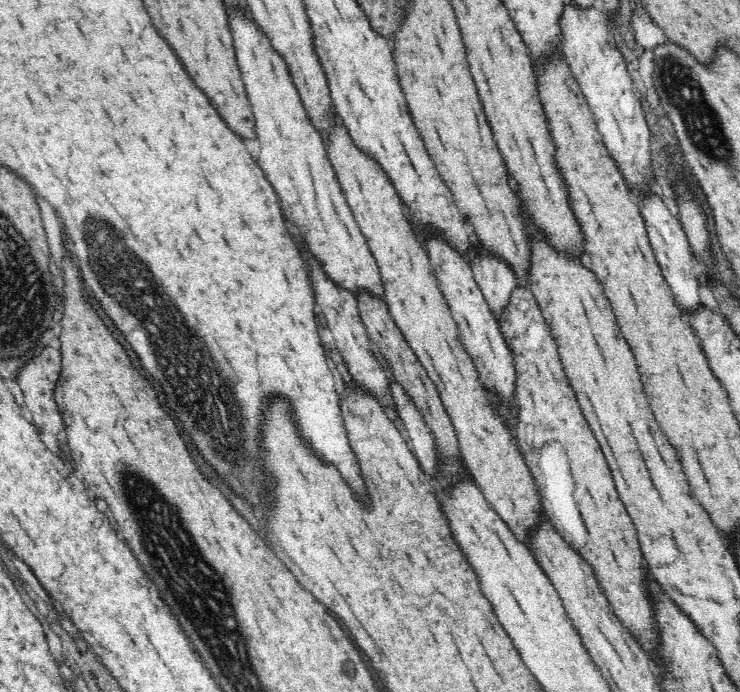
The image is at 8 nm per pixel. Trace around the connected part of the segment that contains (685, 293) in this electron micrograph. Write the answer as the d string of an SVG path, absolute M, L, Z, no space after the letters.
M652 190L642 194L636 202L640 206L640 214L644 217L650 245L660 265L663 279L669 284L676 304L682 311L696 311L702 304L698 297L698 266L681 222L670 213L662 199Z

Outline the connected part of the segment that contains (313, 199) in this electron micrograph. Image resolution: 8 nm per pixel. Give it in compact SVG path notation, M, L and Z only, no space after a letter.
M226 8L226 16L260 141L257 163L277 193L288 227L299 232L310 257L320 261L332 283L354 295L367 290L372 296L383 298L384 285L377 261L343 196L336 171L327 155L325 139L305 113L287 64L258 24L249 18L248 8Z

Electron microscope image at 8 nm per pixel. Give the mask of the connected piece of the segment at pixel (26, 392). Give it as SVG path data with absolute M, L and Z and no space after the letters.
M42 348L38 356L34 356L22 370L20 370L20 376L18 376L18 384L22 388L22 394L24 398L24 404L26 404L26 410L30 410L32 414L32 422L34 426L41 429L41 432L49 432L58 435L62 431L64 432L66 425L64 425L64 419L62 419L62 413L56 405L54 400L54 388L56 388L56 382L60 378L60 366L62 358L60 358L60 352L54 350L54 348Z

